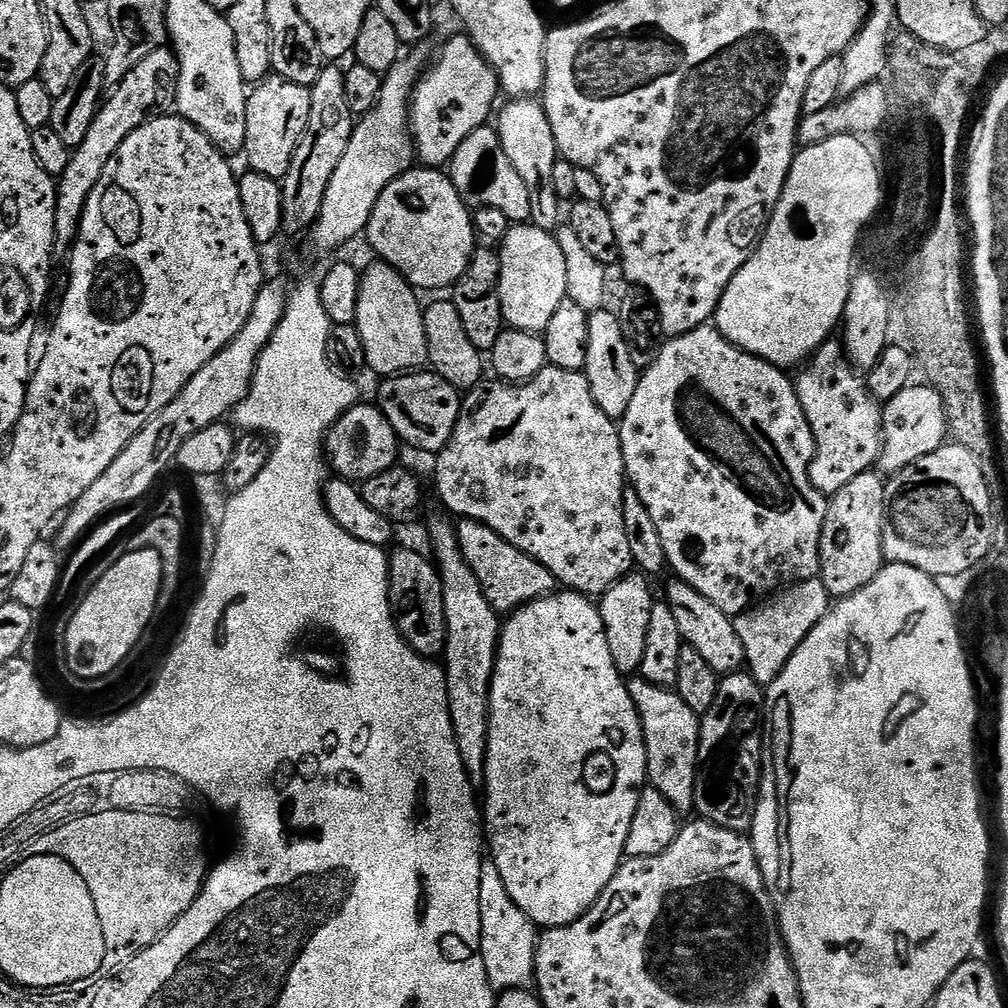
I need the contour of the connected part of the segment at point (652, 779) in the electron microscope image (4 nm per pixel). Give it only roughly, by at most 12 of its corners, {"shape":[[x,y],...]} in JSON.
{"shape":[[636,674],[647,783],[677,813],[696,806],[701,717]]}

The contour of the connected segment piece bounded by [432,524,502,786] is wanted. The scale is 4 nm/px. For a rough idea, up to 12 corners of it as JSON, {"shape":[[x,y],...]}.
{"shape":[[436,524],[458,754],[484,782],[501,617],[456,528]]}

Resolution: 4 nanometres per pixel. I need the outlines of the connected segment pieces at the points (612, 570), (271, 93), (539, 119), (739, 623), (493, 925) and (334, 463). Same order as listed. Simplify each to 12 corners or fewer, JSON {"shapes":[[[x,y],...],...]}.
{"shapes":[[[583,372],[481,383],[436,492],[603,597],[633,571]],[[272,74],[249,91],[247,167],[283,181],[311,88]],[[543,103],[499,109],[502,150],[526,182],[531,223],[555,233],[558,153]],[[817,578],[735,617],[746,668],[777,680],[829,607]],[[482,864],[482,962],[493,989],[536,983],[538,929]],[[357,402],[328,433],[339,479],[397,467],[402,441],[379,407]]]}

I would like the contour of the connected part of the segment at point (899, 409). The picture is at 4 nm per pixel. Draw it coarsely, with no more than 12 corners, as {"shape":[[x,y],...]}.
{"shape":[[927,383],[882,408],[878,468],[895,474],[944,447],[948,414]]}

